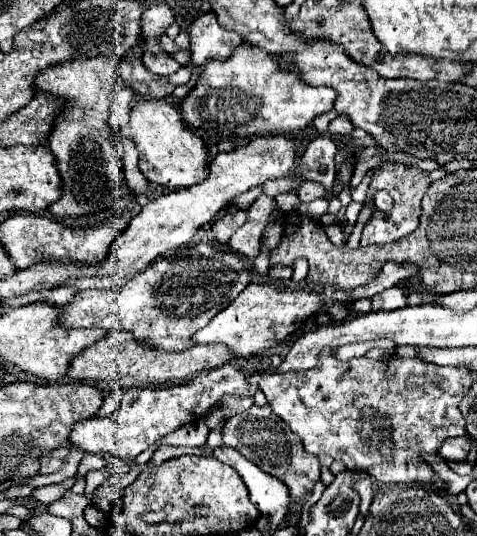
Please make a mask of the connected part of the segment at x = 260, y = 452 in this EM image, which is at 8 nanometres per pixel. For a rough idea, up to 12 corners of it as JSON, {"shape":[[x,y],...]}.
{"shape":[[269,405],[227,419],[223,441],[307,497],[317,455]]}

